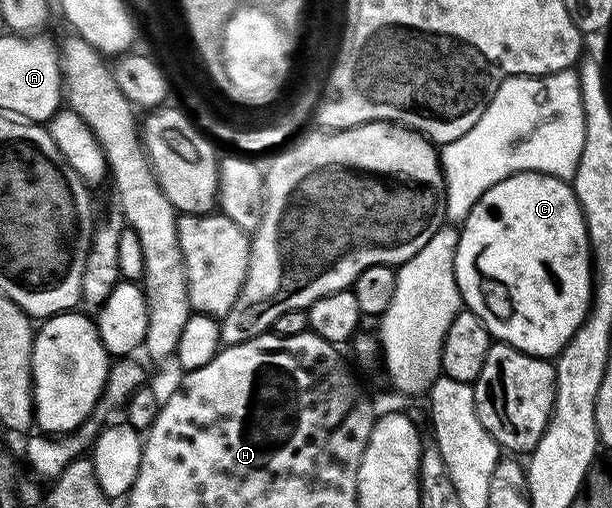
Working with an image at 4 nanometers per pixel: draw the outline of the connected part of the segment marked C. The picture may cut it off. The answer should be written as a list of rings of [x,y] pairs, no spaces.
[[[521,171],[483,192],[458,228],[456,287],[462,306],[485,325],[492,340],[508,343],[536,359],[551,359],[587,320],[593,294],[591,246],[574,186],[555,175]]]

